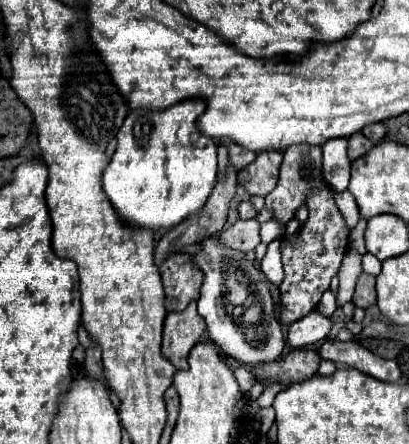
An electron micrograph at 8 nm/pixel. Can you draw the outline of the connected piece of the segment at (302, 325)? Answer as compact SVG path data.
M314 309L312 313L308 313L306 317L294 321L288 329L288 343L292 347L306 347L306 345L314 345L316 341L324 339L330 329L332 329L334 321L332 317L322 315L318 309Z

